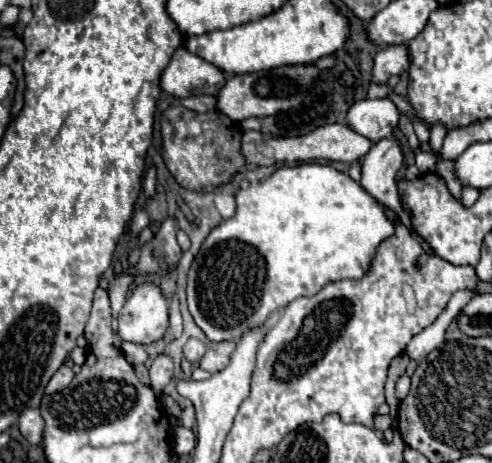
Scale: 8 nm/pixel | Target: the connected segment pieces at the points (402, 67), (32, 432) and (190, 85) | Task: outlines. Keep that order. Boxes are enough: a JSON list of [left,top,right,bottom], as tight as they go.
[[373,44,411,84],[19,408,43,444],[161,48,225,98]]

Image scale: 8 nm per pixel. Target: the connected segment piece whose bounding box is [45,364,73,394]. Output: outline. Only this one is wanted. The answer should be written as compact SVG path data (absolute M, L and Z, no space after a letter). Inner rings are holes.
M63 364L63 366L53 374L53 378L49 380L49 384L47 384L47 388L45 388L45 394L55 394L55 392L67 388L67 386L71 384L71 380L73 380L73 370L71 370L67 364Z

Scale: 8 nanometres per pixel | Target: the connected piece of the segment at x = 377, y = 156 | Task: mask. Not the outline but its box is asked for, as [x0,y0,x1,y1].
[361,136,432,254]

